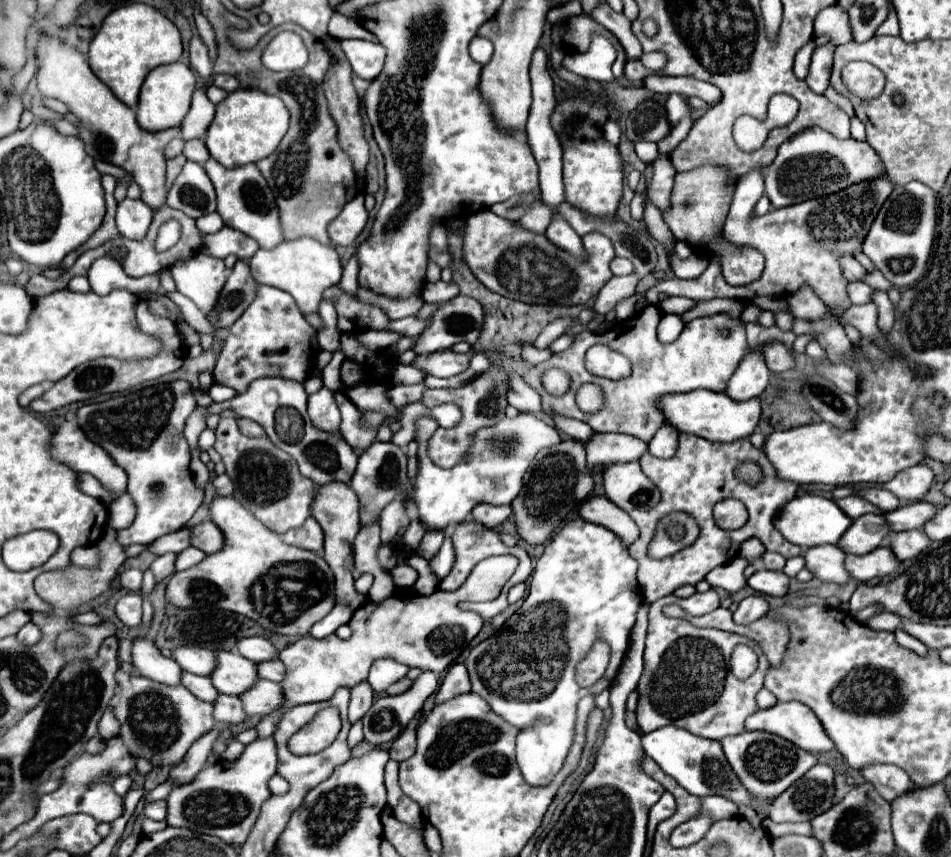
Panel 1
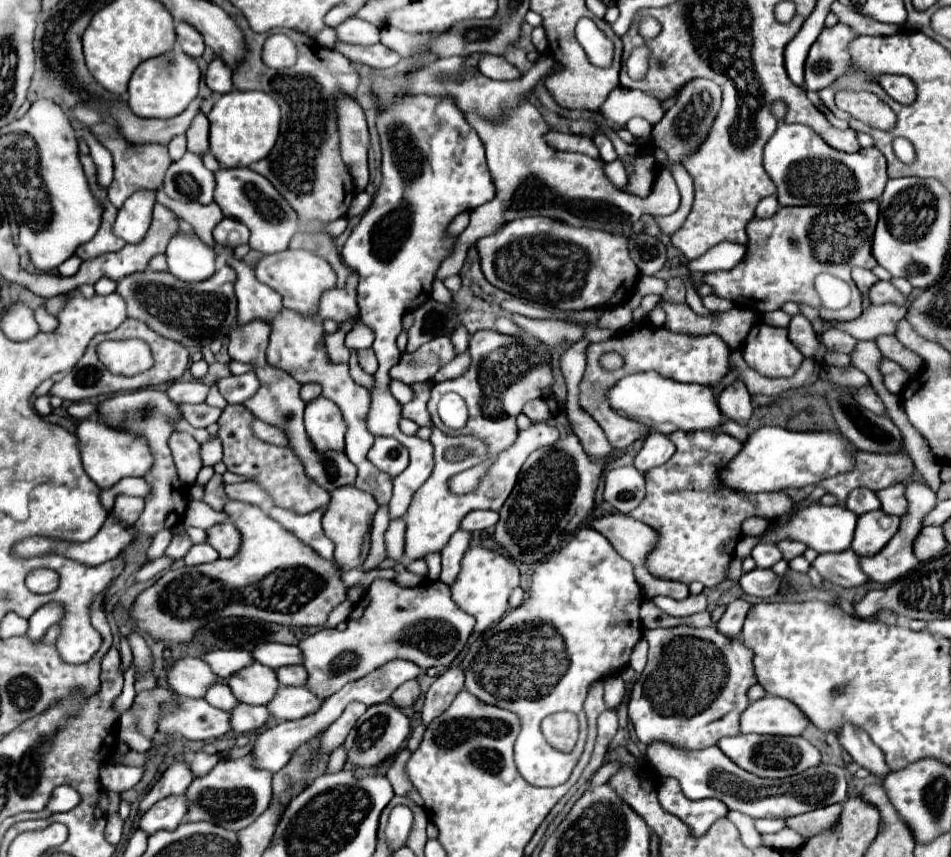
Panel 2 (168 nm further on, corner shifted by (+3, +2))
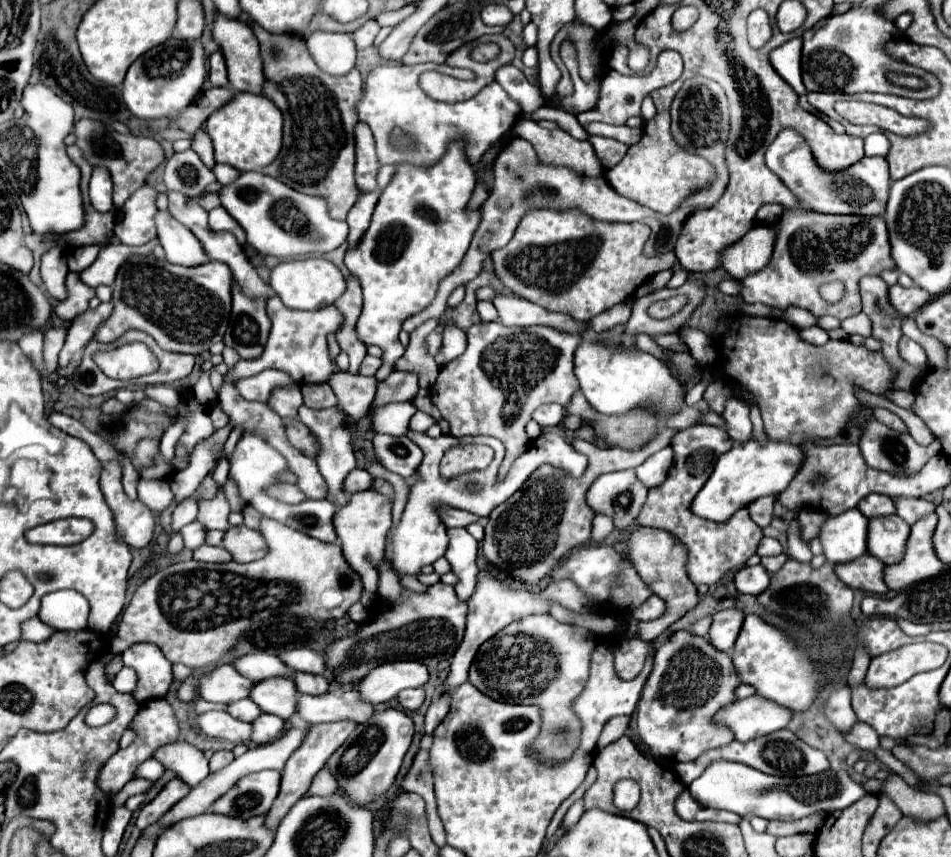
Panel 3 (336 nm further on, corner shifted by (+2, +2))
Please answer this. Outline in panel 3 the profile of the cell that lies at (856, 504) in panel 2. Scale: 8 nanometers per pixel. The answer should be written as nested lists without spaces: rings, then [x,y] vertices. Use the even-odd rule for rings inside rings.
[[[870,494],[866,496],[860,504],[858,510],[866,516],[866,518],[878,518],[878,516],[890,516],[896,512],[894,500],[890,496],[882,496],[882,494]]]

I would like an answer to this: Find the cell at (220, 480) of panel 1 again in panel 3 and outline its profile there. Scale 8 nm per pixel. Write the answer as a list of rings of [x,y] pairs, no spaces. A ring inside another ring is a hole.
[[[276,484],[274,488],[268,490],[268,494],[272,494],[274,498],[288,502],[288,504],[298,504],[302,500],[306,500],[306,496],[302,492],[298,492],[298,488],[294,484]]]

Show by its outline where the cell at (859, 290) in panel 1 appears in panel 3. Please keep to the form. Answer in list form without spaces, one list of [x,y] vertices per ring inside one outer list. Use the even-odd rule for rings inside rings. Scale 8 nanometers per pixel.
[[[896,284],[896,286],[890,288],[890,302],[904,316],[914,314],[916,310],[920,310],[930,300],[932,300],[932,294],[922,290],[922,288],[918,288],[918,286],[904,288],[904,286]]]

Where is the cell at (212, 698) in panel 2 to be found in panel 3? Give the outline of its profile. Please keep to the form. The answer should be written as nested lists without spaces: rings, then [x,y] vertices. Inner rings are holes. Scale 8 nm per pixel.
[[[250,698],[228,704],[228,712],[242,722],[254,722],[254,718],[258,718],[258,714],[262,714],[262,710]]]

